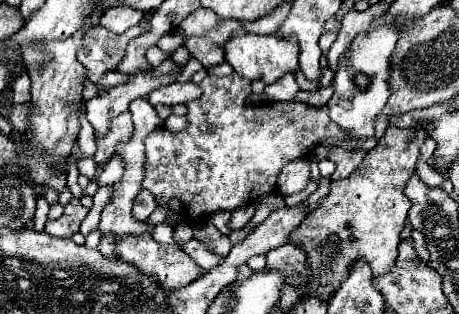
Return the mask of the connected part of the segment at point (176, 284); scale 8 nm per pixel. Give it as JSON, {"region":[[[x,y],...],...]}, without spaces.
{"region":[[[148,224],[146,233],[142,233],[142,237],[134,237],[134,235],[122,235],[122,237],[116,237],[116,249],[114,253],[126,261],[126,263],[132,263],[136,265],[140,271],[144,271],[146,275],[154,277],[164,289],[168,291],[178,291],[182,289],[184,285],[192,283],[194,279],[198,279],[202,275],[202,269],[178,247],[174,245],[160,245],[158,241],[152,239],[153,225]]]}

